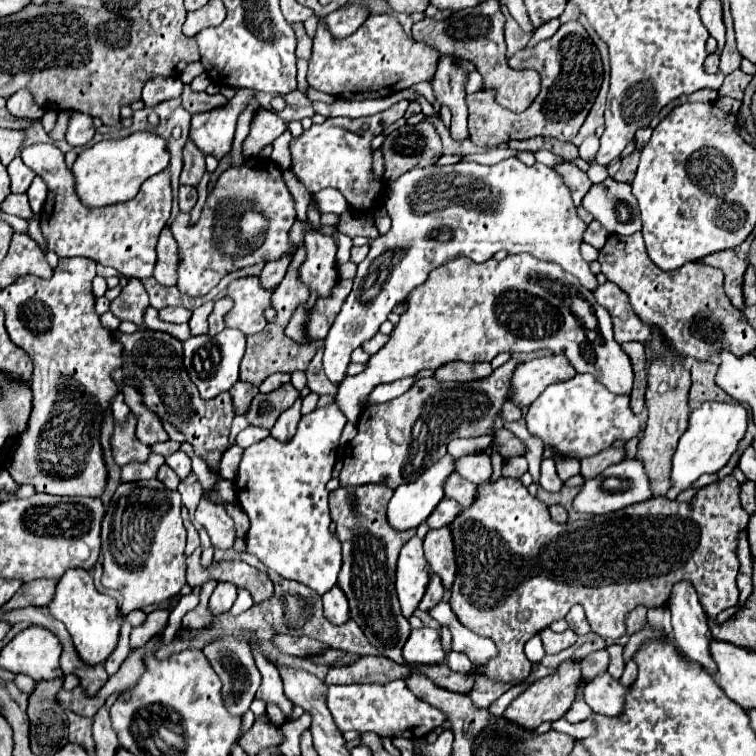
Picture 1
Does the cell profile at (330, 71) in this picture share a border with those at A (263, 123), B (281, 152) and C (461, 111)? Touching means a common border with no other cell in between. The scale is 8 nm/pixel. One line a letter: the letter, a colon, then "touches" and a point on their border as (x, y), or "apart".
A: apart
B: apart
C: touches (436, 68)

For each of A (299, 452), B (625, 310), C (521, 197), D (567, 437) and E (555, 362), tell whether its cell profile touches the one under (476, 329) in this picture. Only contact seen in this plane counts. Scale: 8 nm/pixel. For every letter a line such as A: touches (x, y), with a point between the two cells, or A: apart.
A: touches (341, 410)
B: touches (609, 314)
C: touches (444, 264)
D: touches (602, 384)
E: touches (567, 358)

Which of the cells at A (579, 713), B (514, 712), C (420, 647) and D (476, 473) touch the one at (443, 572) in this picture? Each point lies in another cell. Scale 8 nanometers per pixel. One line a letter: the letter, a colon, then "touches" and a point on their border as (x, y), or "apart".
A: apart
B: apart
C: apart
D: apart

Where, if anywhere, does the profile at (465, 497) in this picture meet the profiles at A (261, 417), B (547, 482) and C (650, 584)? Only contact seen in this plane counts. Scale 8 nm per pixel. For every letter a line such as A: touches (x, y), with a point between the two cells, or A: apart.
A: apart
B: apart
C: touches (474, 500)

